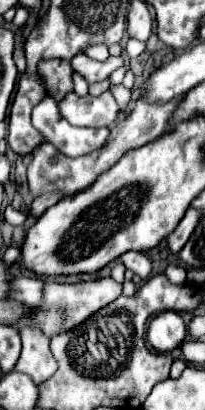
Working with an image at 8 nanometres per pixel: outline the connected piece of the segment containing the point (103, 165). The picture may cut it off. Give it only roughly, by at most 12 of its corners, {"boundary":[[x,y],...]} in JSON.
{"boundary":[[138,100],[98,152],[62,156],[38,144],[28,166],[32,196],[86,190],[128,150],[164,132],[178,100]]}

